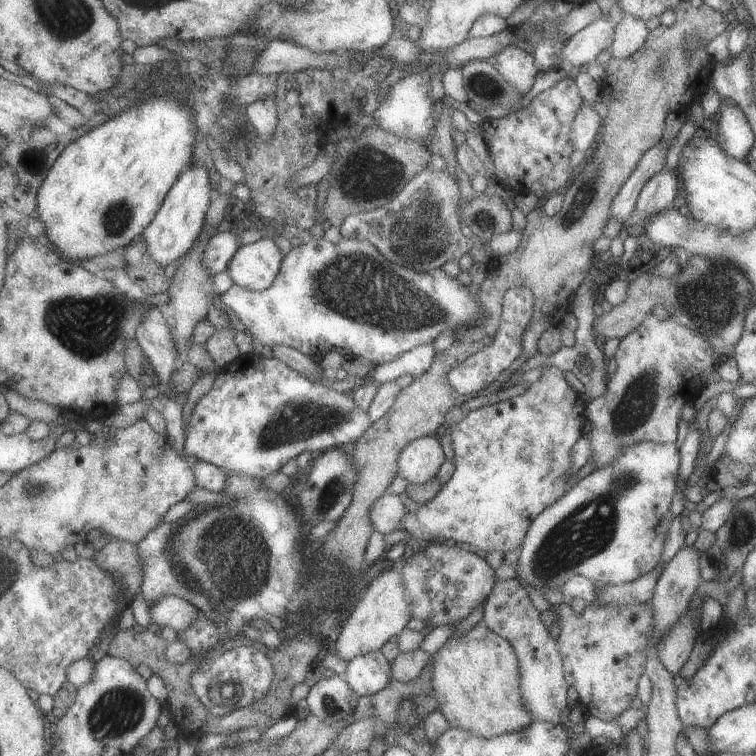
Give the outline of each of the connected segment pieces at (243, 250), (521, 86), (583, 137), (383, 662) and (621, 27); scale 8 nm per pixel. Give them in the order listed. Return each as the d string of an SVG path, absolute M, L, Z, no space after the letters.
M273 238L240 247L228 270L235 283L253 291L267 291L281 275L284 252Z
M522 45L508 47L495 60L501 73L523 96L532 88L540 68L527 48Z
M590 104L581 106L573 122L573 144L575 150L592 150L597 144L602 130L603 118Z
M374 651L350 662L345 677L362 696L378 694L394 679L393 663L384 652Z
M624 13L622 21L615 28L611 56L617 59L628 58L646 42L649 32L646 21Z

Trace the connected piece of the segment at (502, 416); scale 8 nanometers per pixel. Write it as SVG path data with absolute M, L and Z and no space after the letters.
M550 366L524 394L472 411L451 432L457 462L452 482L432 502L423 505L420 512L410 513L402 529L430 542L458 543L482 553L494 549L504 553L516 550L523 543L532 521L570 489L574 478L570 474L572 446L585 436L587 404L566 380L564 371Z

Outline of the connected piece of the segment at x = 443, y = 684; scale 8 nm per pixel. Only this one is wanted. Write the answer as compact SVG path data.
M476 622L476 628L468 634L450 639L431 662L434 692L439 700L439 709L449 719L450 726L464 729L478 736L491 739L508 733L517 733L536 722L523 700L521 691L521 664L516 647L506 637L495 633L485 622Z

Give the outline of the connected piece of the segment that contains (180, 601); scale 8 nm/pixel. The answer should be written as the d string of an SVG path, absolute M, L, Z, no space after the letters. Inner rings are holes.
M164 595L150 609L152 622L180 632L191 627L201 610L180 595Z

